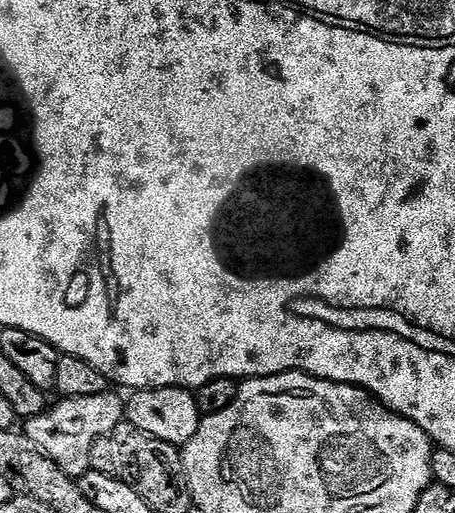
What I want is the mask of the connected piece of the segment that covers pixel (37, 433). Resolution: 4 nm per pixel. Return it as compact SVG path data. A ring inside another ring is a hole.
M113 391L87 397L63 397L55 400L40 415L25 422L24 432L42 453L46 453L68 476L75 479L85 475L90 467L90 452L96 439L113 433L124 419L124 401Z

